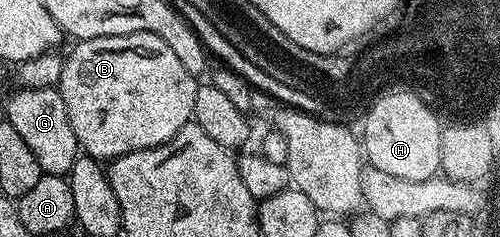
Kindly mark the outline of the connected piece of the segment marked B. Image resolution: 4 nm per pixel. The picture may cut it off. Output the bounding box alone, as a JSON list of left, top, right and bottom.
[59,35,198,163]

